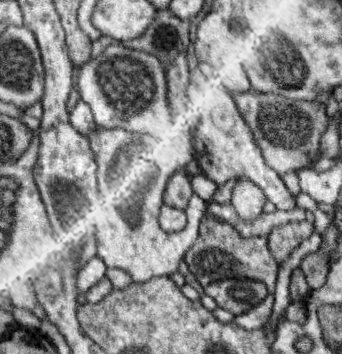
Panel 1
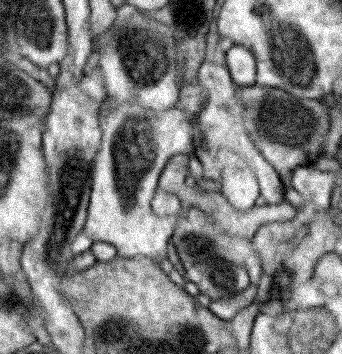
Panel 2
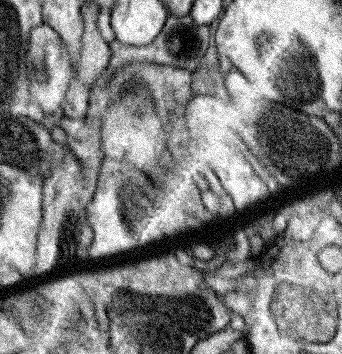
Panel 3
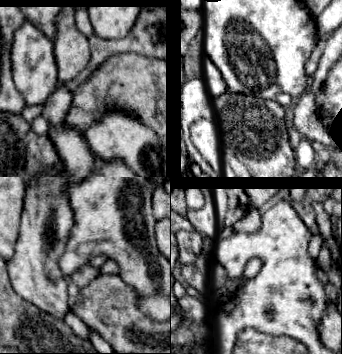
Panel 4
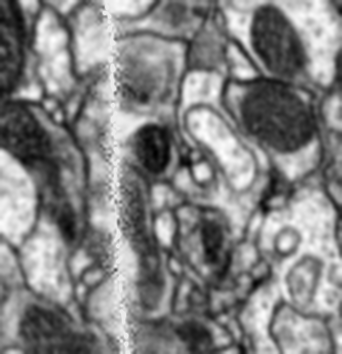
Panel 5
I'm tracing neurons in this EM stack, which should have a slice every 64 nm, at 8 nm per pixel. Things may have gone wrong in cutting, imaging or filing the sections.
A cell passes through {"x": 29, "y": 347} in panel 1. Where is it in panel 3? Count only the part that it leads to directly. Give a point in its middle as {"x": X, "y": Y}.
{"x": 0, "y": 335}

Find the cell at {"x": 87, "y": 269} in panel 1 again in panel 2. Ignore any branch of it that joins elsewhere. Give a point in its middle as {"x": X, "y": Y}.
{"x": 82, "y": 243}

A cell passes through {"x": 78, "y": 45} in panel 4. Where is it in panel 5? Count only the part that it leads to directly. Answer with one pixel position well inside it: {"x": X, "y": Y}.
{"x": 90, "y": 42}

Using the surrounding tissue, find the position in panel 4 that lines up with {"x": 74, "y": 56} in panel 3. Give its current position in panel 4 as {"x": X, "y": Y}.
{"x": 56, "y": 51}

